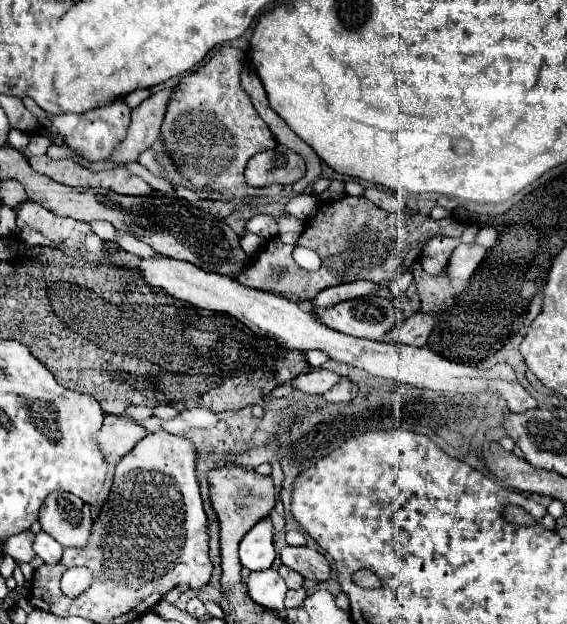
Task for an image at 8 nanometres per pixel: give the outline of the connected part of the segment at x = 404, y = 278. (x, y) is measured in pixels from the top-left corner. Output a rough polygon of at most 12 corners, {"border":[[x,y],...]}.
{"border":[[403,273],[389,287],[395,299],[409,287],[413,275]]}

